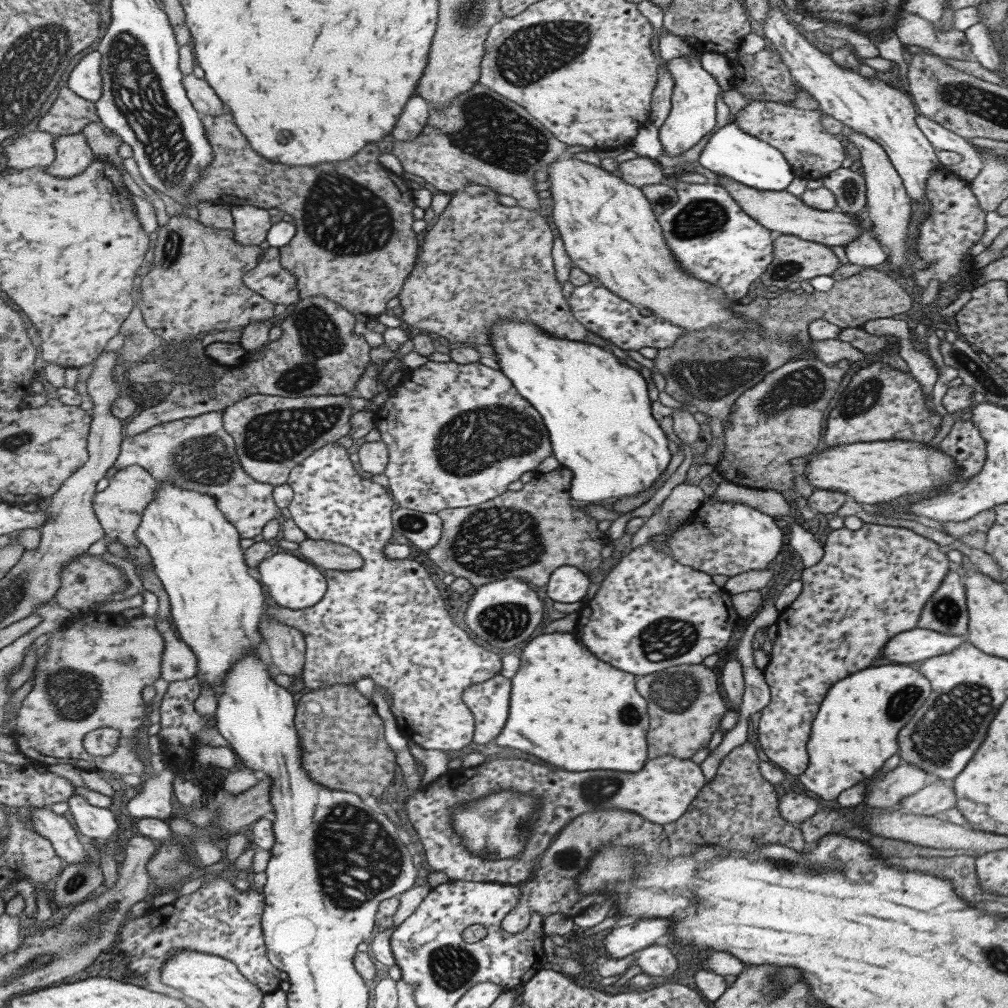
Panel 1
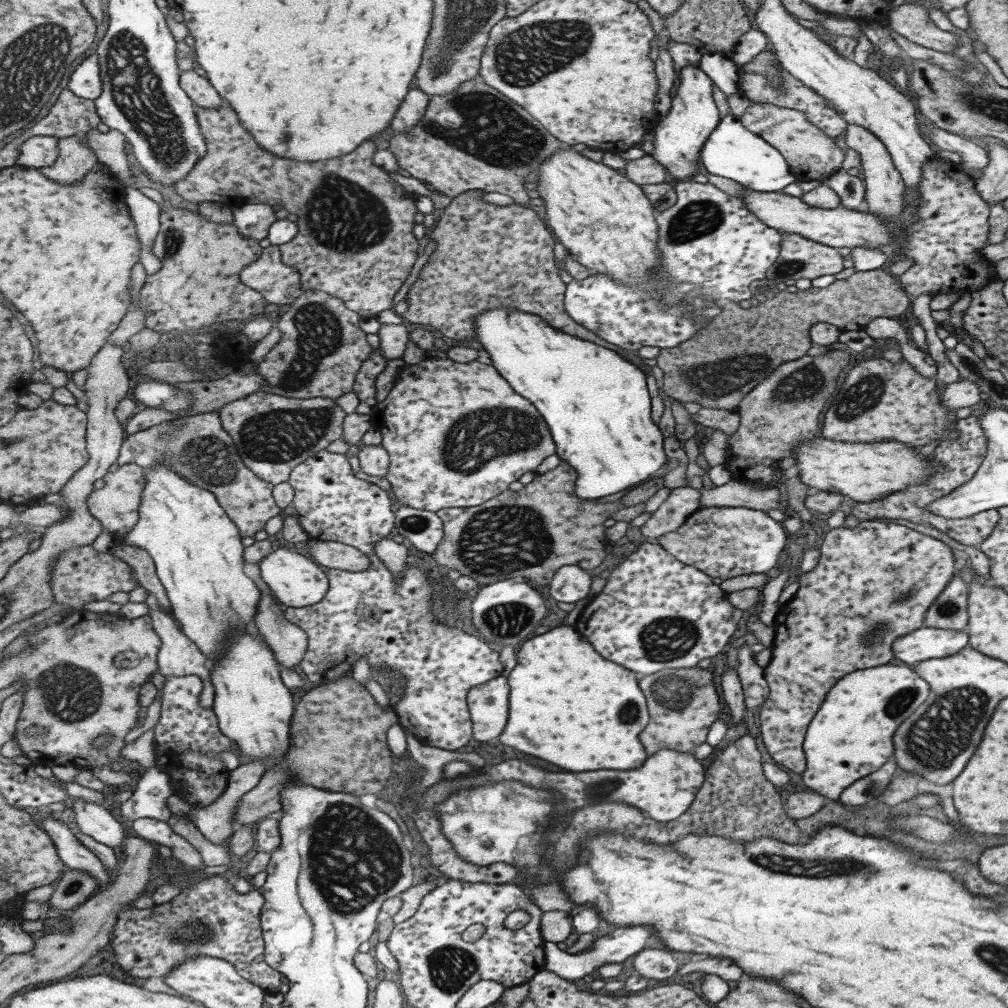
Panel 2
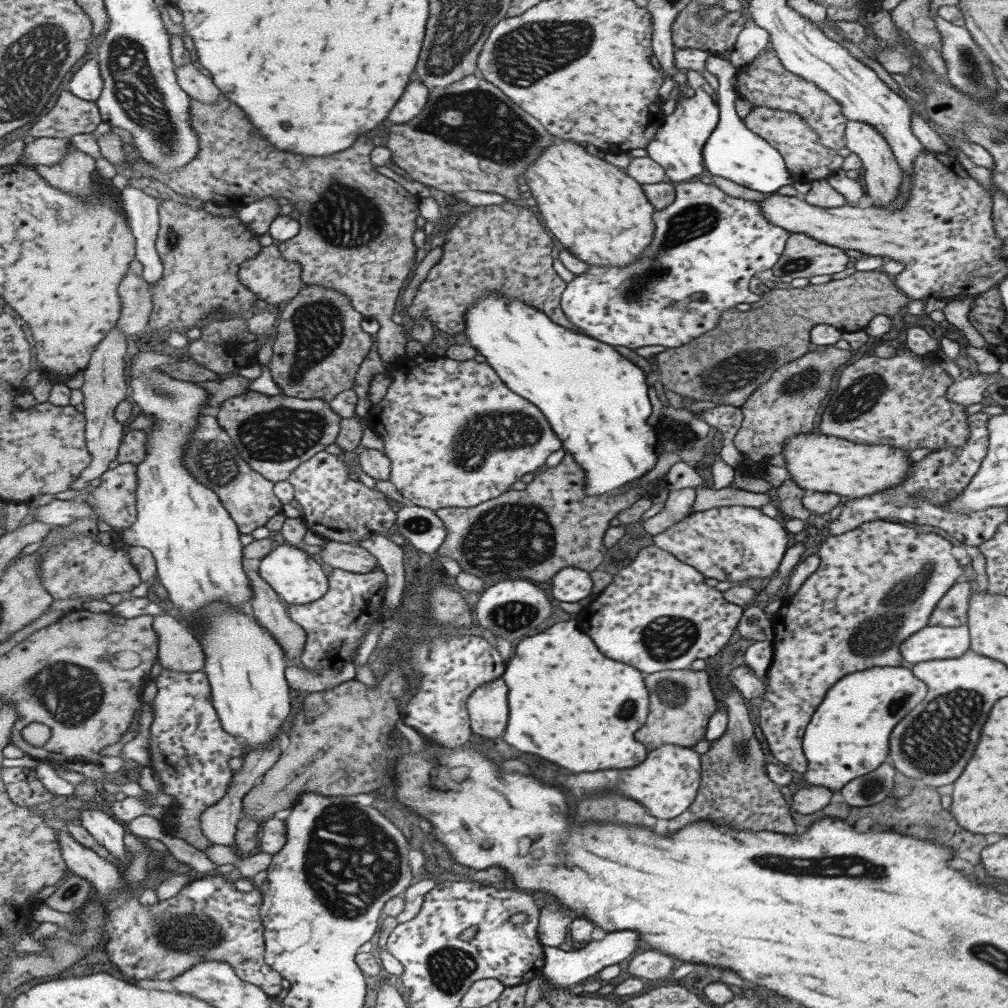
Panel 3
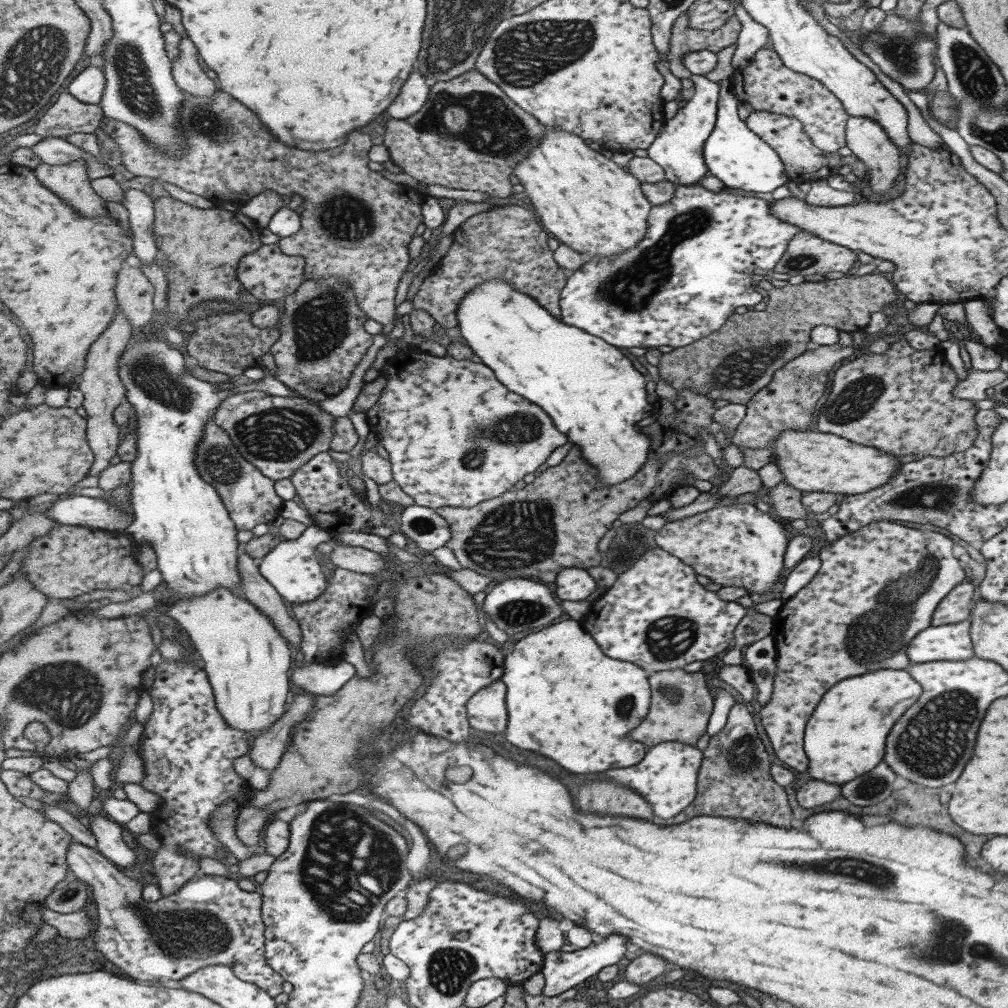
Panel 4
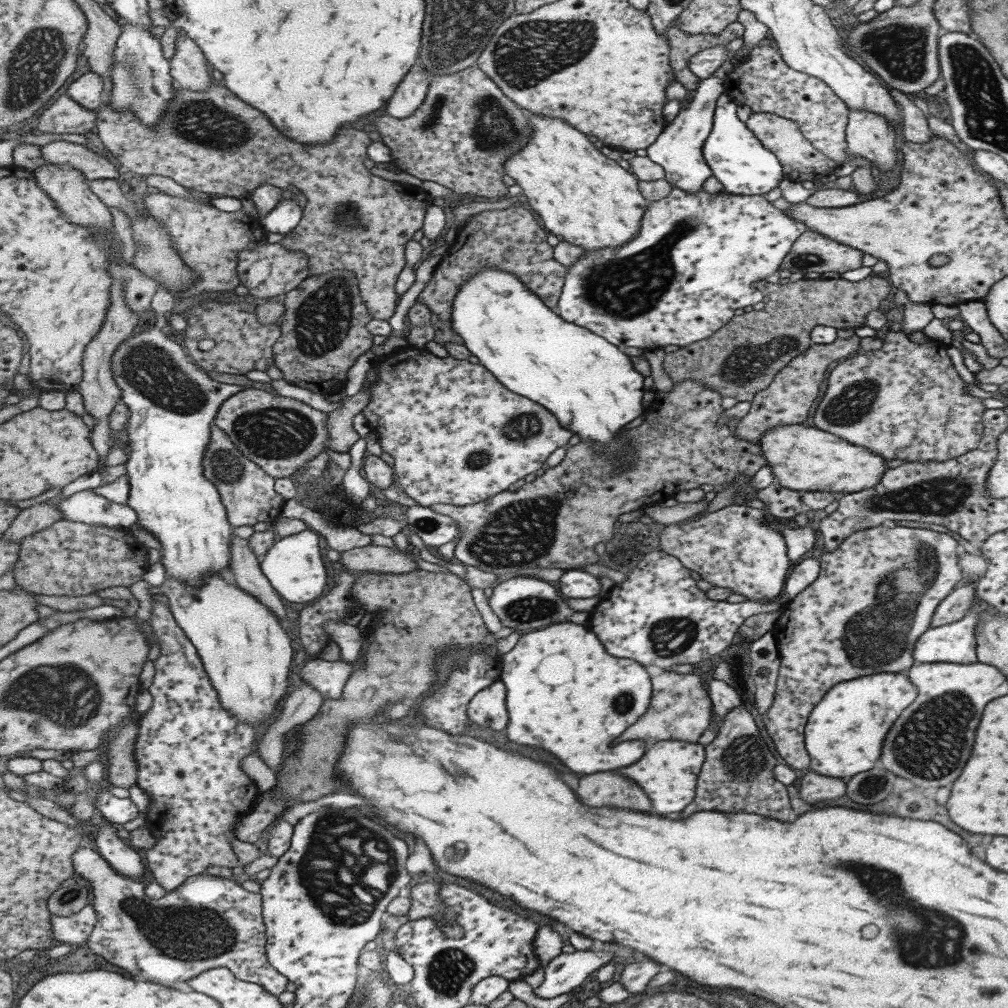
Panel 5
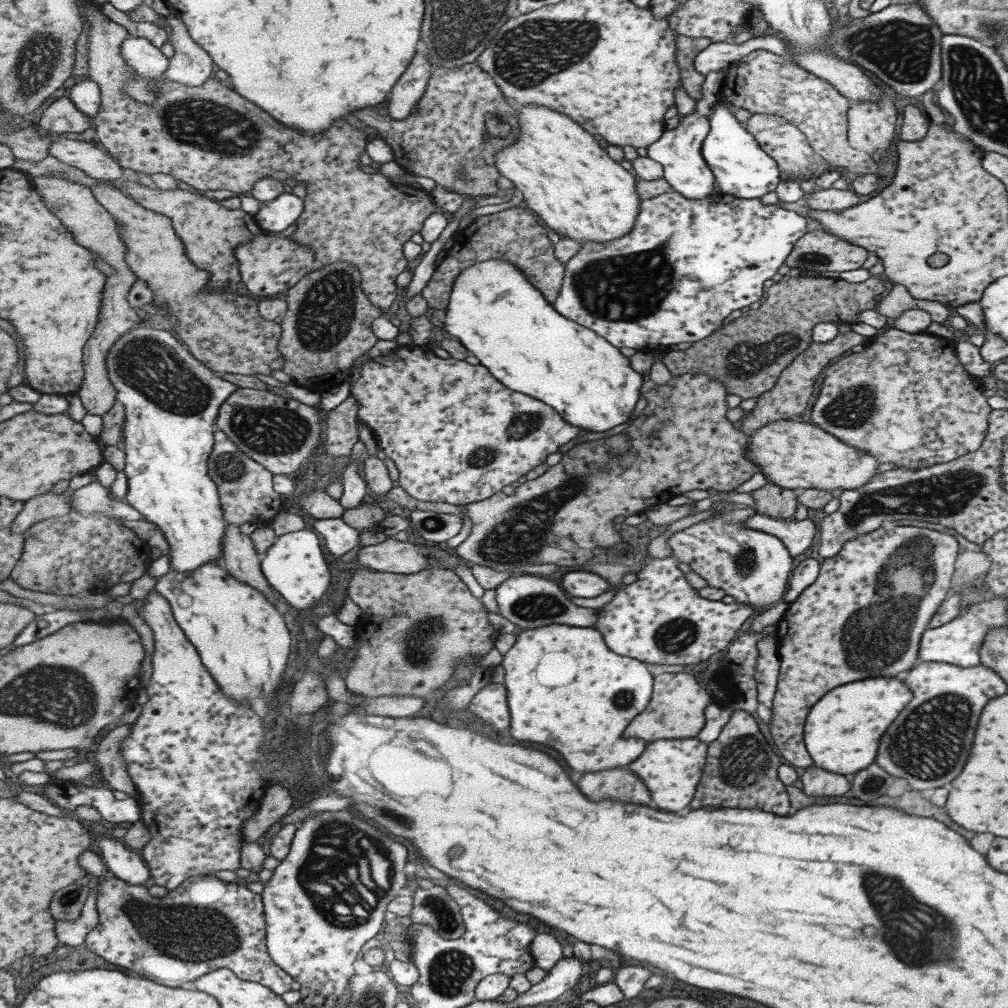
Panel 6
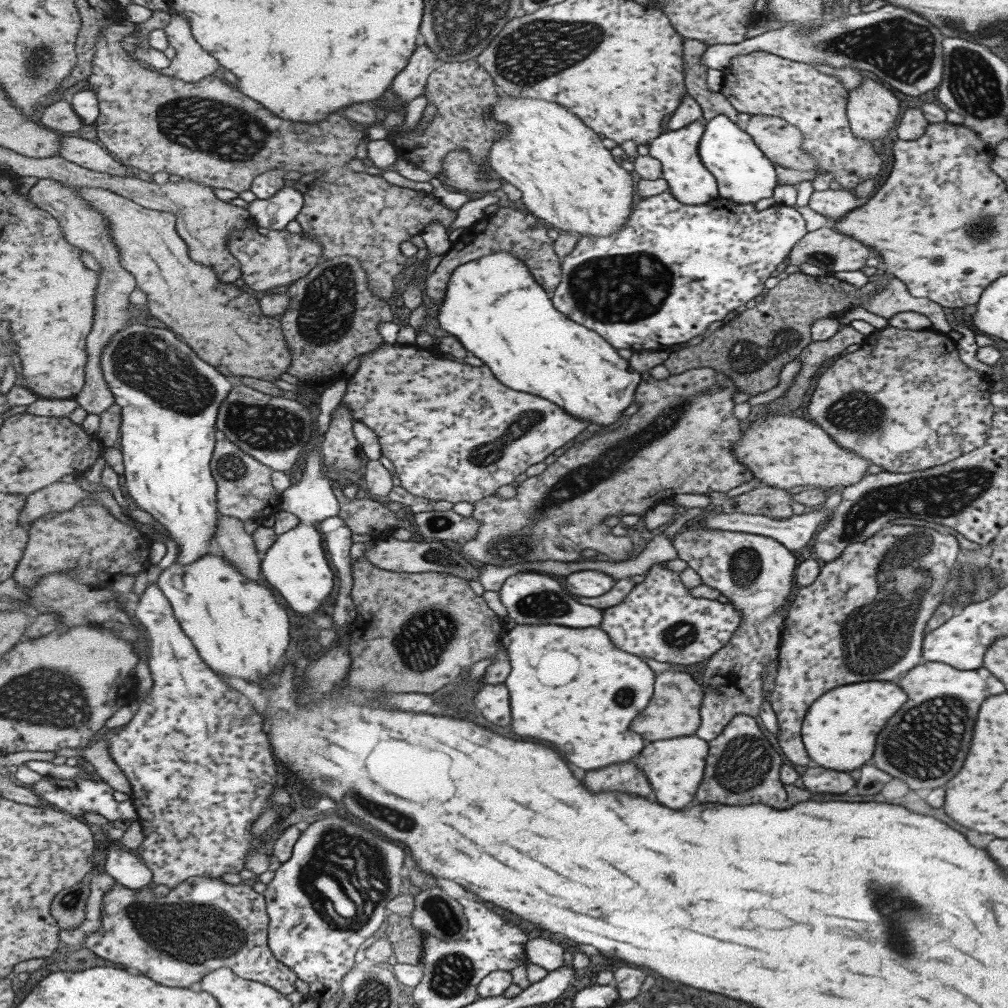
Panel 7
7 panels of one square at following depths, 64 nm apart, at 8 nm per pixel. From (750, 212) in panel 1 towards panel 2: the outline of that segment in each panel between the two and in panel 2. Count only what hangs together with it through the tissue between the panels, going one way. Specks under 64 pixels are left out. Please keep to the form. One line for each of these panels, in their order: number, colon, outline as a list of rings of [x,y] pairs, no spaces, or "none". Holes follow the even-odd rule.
2: [[[939,156],[927,158],[921,164],[917,206],[913,208],[915,222],[905,228],[901,228],[903,218],[887,220],[869,210],[855,210],[845,206],[831,210],[813,208],[801,198],[793,198],[781,192],[763,194],[747,190],[745,198],[741,200],[769,228],[777,228],[783,234],[803,236],[829,248],[867,248],[881,252],[897,246],[891,252],[913,262],[901,276],[897,276],[899,286],[911,298],[921,294],[935,298],[939,294],[951,294],[959,290],[973,294],[983,290],[989,282],[1003,282],[1003,278],[995,272],[995,262],[989,262],[981,254],[981,250],[989,246],[989,202],[981,198],[975,188],[975,180],[969,174],[965,174],[957,164],[951,164]]]

